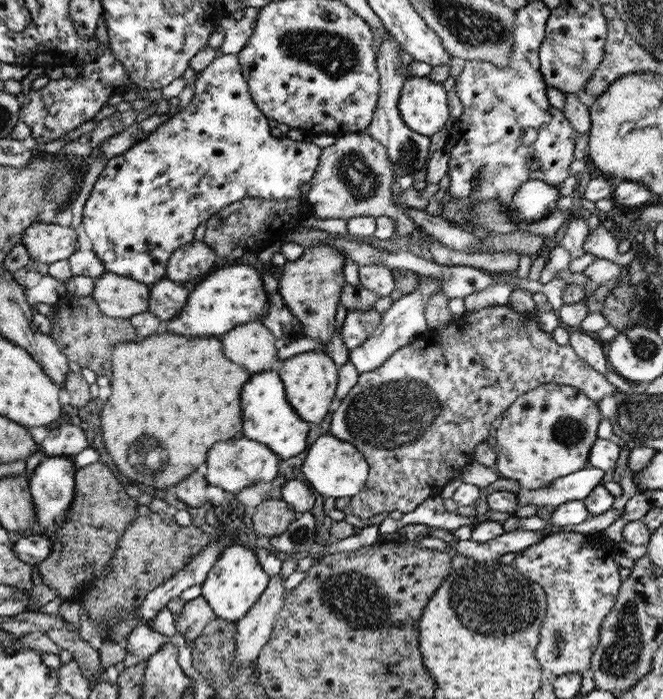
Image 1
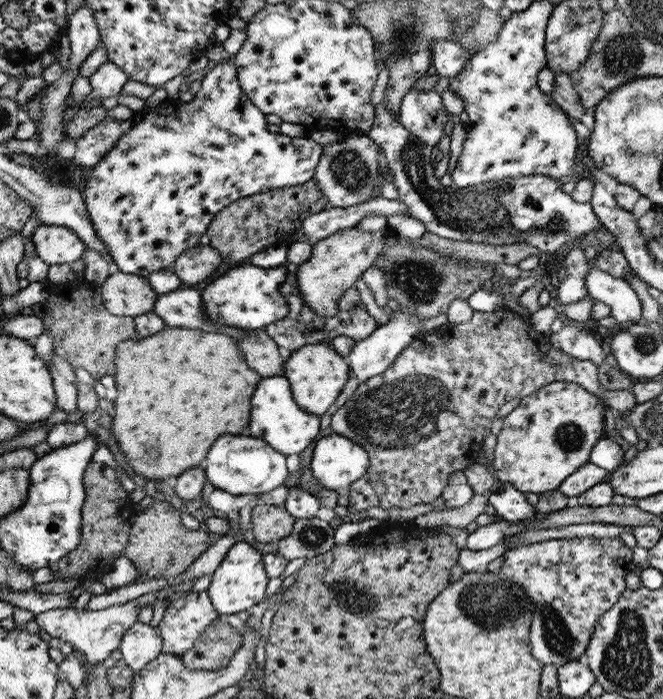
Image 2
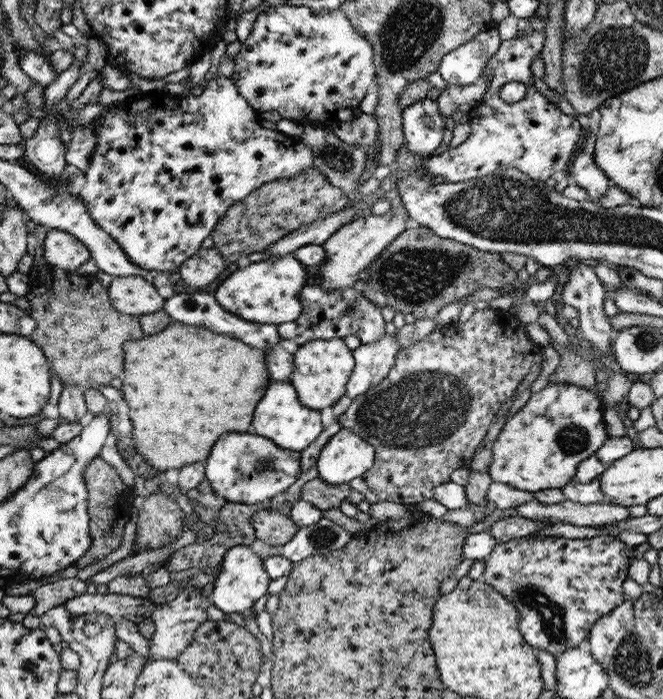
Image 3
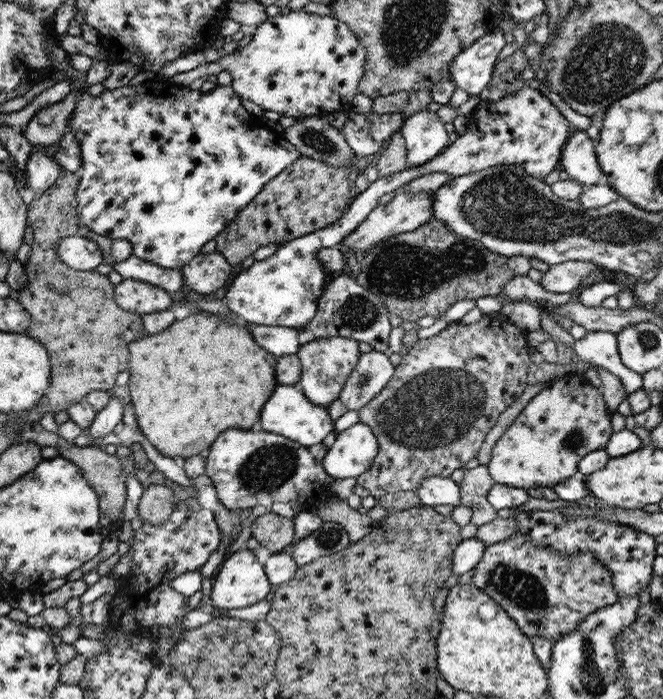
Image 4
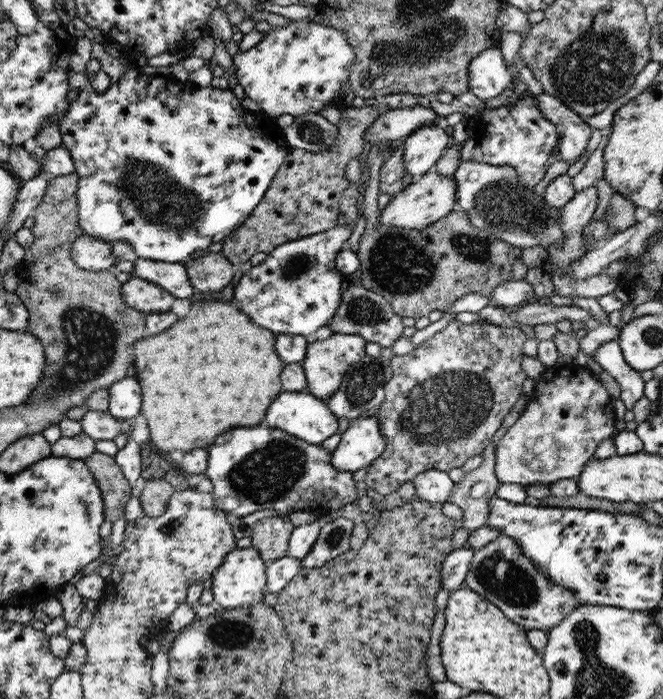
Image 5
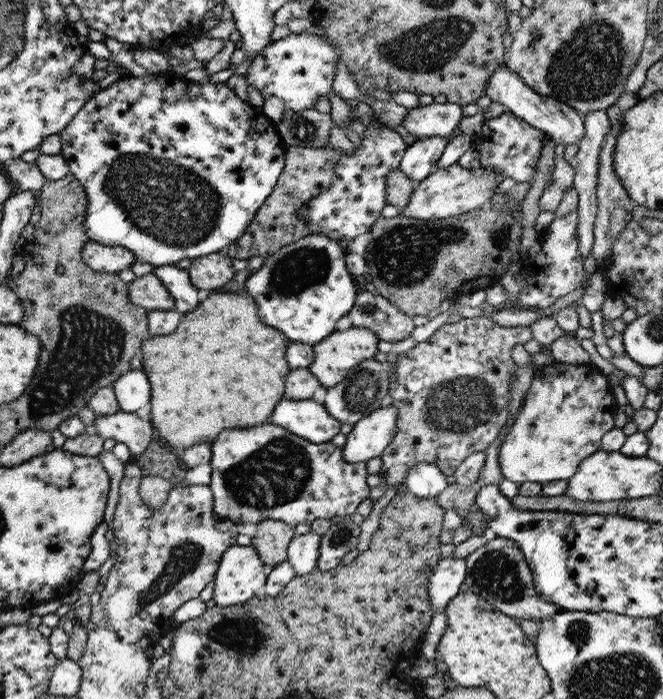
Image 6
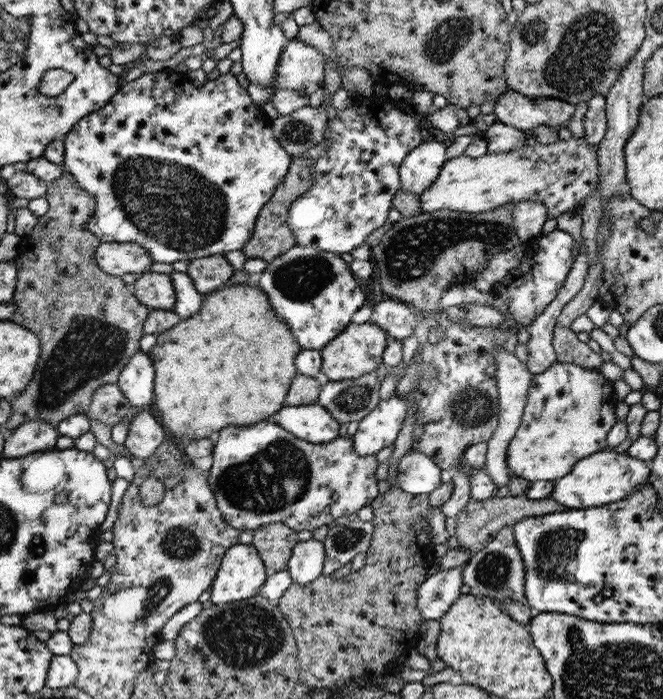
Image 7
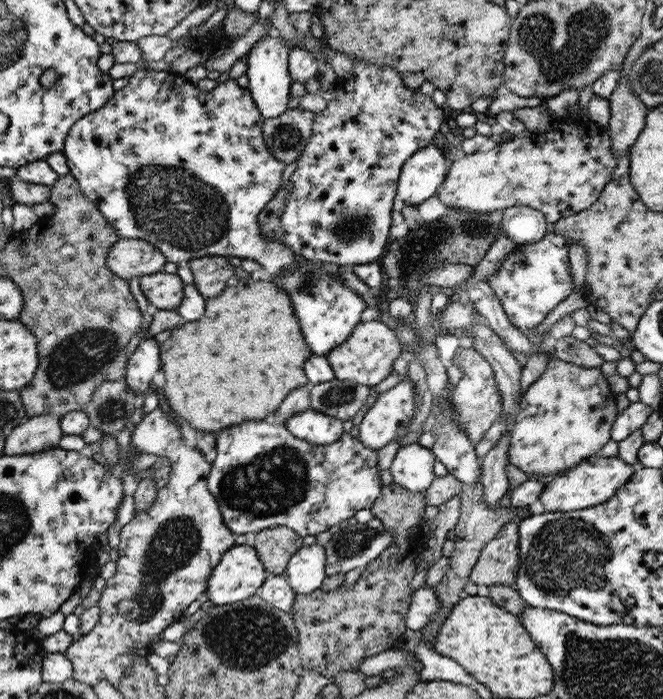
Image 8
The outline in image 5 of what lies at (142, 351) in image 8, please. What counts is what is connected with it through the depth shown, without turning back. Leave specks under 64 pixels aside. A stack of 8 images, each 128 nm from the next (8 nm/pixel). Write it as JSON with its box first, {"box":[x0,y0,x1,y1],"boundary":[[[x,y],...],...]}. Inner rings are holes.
{"box":[106,377,142,420],"boundary":[[[124,377],[123,380],[108,388],[110,407],[106,411],[118,420],[130,420],[141,414],[142,392],[139,381],[134,377]]]}

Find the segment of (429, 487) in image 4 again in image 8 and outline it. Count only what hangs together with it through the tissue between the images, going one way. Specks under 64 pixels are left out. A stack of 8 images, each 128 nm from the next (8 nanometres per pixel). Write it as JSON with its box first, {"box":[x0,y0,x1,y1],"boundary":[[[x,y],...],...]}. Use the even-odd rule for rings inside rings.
{"box":[390,442,436,493],"boundary":[[[418,442],[402,444],[390,466],[393,482],[408,491],[424,493],[436,478],[435,455]]]}

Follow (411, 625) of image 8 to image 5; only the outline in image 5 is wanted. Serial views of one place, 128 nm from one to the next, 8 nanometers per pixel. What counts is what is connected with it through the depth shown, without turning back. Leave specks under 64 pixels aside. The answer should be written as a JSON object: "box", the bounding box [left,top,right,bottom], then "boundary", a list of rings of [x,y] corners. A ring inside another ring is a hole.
{"box":[440,548,475,592],"boundary":[[[458,548],[453,550],[444,561],[442,561],[442,569],[440,569],[441,588],[454,592],[462,588],[462,582],[465,581],[470,561],[474,557],[475,551],[472,548]]]}

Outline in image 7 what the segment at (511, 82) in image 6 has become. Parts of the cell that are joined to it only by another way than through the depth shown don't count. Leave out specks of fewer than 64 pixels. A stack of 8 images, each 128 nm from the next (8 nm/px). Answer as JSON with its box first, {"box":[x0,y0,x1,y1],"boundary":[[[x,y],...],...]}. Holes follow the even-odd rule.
{"box":[495,86,575,132],"boundary":[[[508,86],[503,96],[495,102],[496,120],[510,124],[518,130],[532,132],[538,125],[546,124],[556,129],[569,128],[575,106],[553,98],[530,98]]]}

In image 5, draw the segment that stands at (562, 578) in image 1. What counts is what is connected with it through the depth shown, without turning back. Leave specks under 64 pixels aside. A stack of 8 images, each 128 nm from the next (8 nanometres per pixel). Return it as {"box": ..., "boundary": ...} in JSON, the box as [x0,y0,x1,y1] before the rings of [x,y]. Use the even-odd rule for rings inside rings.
{"box":[465,535,582,632],"boundary":[[[498,535],[492,542],[475,551],[465,582],[470,590],[484,596],[525,630],[534,628],[548,632],[568,613],[582,605],[568,588],[552,584],[530,558],[524,556],[518,542],[504,535]]]}

